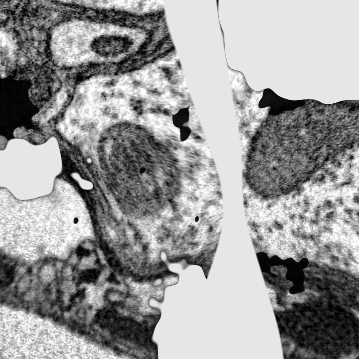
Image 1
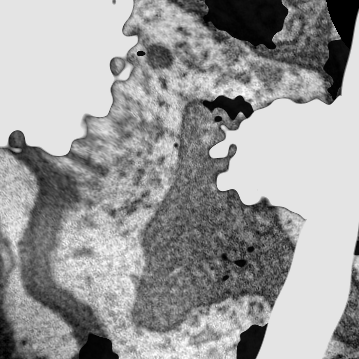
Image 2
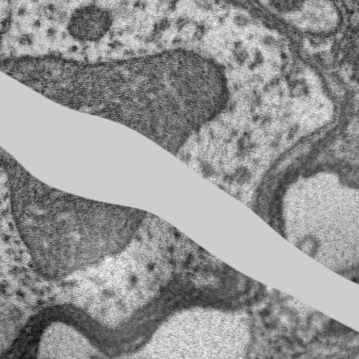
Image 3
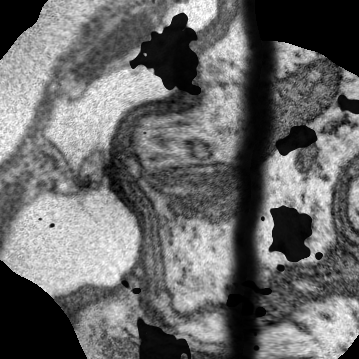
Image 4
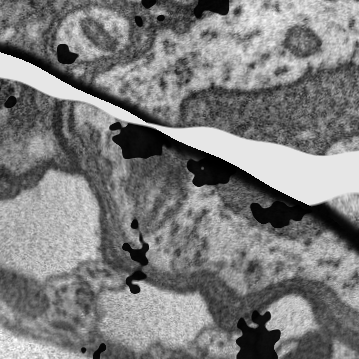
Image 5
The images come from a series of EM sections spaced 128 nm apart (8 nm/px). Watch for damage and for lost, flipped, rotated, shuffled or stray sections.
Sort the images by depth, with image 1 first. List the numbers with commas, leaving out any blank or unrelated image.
1, 4, 5, 3, 2

